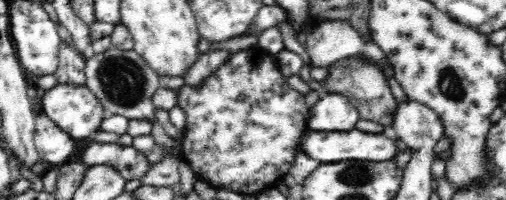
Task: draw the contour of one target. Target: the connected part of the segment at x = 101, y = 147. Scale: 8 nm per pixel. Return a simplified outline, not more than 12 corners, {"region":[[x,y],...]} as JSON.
{"region":[[91,142],[75,160],[110,165],[140,179],[152,167],[140,151],[118,143]]}

